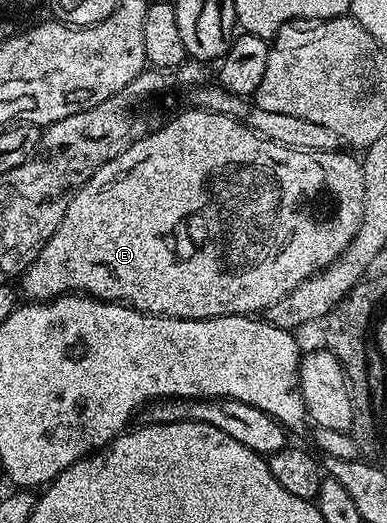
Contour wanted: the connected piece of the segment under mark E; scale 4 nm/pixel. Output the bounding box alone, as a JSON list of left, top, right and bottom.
[19,108,363,318]

